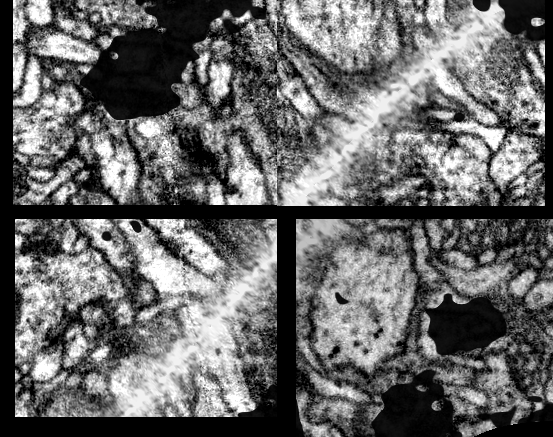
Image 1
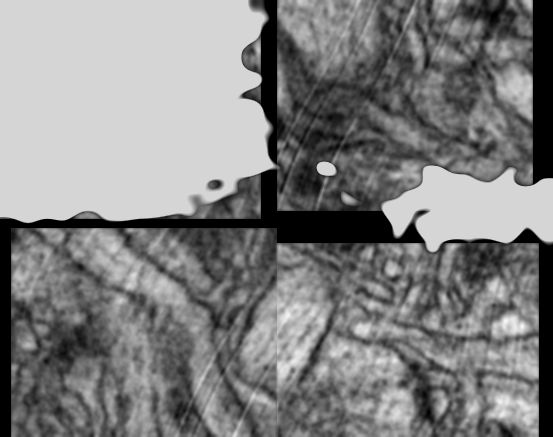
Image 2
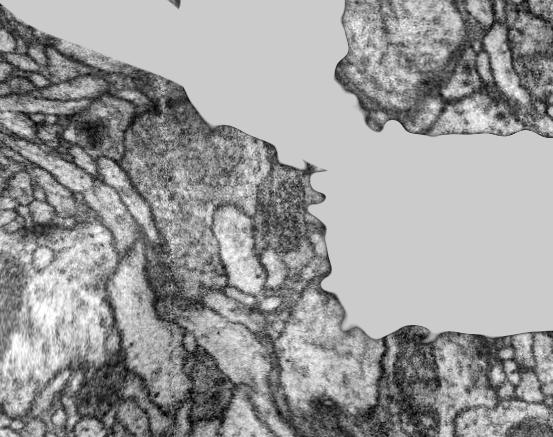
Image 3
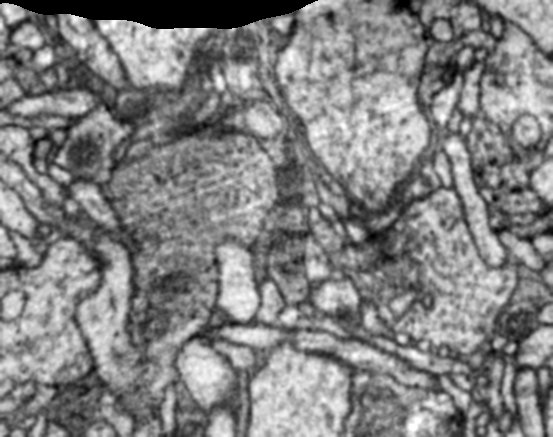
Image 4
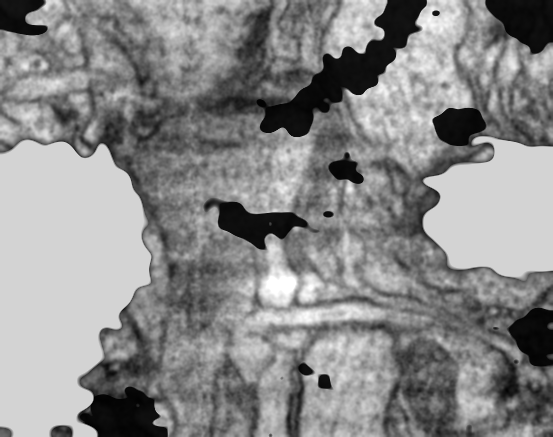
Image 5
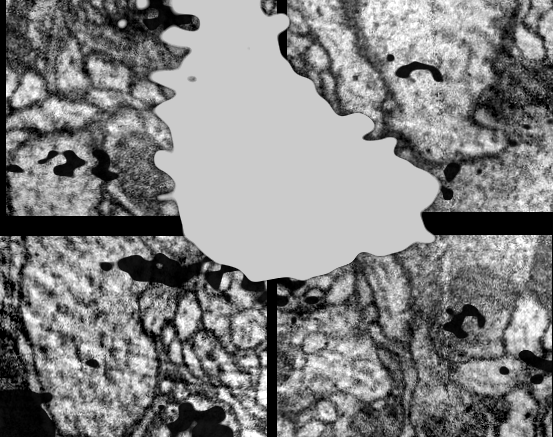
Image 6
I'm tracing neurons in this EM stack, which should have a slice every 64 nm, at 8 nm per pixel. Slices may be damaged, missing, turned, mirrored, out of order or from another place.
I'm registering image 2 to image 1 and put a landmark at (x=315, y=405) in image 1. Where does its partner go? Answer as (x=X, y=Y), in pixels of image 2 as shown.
(x=230, y=410)

